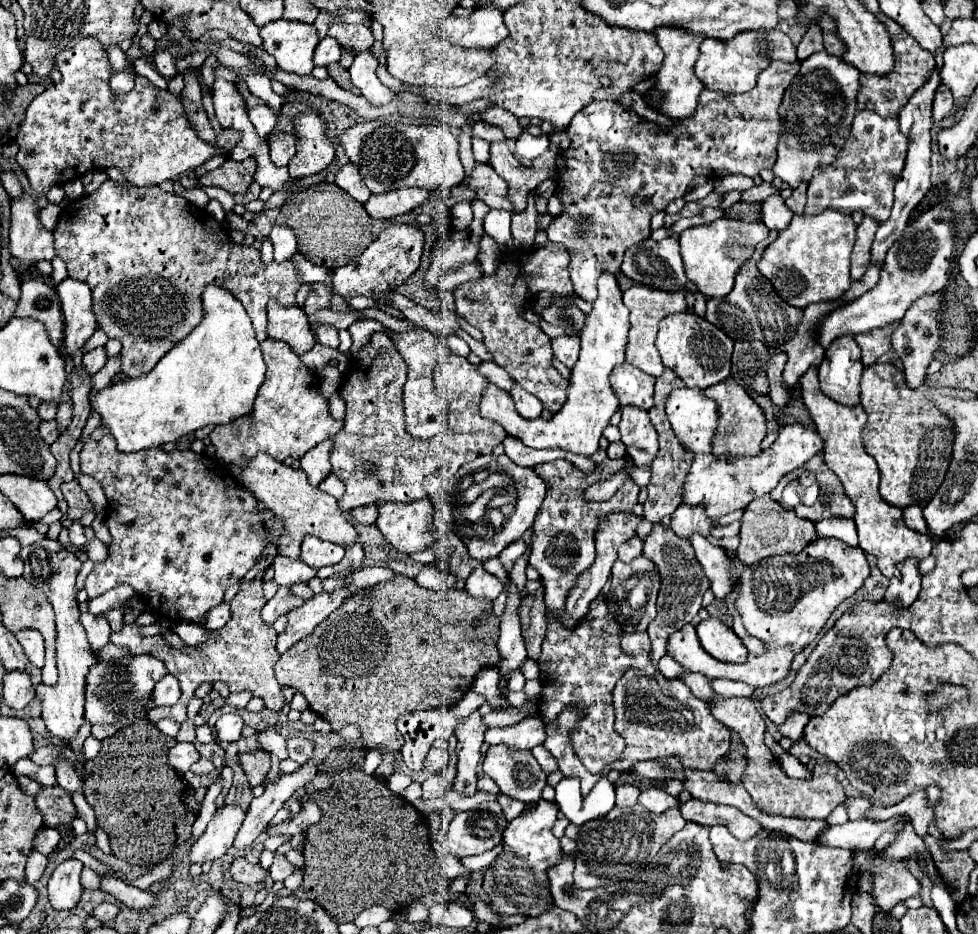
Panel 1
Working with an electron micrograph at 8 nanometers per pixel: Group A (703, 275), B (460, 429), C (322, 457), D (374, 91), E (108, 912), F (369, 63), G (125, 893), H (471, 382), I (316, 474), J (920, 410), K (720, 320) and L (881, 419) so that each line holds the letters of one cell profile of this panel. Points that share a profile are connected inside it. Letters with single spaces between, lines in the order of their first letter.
A
B H
C I
D F
E
G
J L
K

